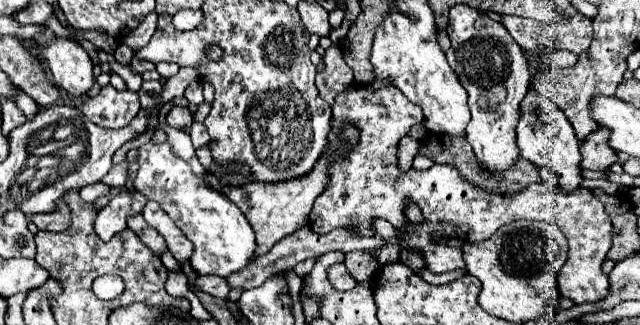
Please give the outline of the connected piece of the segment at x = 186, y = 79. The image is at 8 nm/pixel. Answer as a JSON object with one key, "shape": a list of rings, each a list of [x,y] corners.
{"shape":[[[180,67],[180,71],[166,81],[166,87],[162,91],[162,101],[168,103],[174,97],[178,97],[178,99],[184,97],[184,89],[196,79],[198,79],[196,67]]]}

